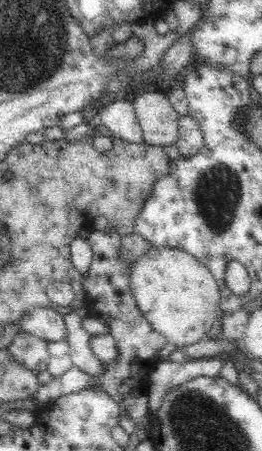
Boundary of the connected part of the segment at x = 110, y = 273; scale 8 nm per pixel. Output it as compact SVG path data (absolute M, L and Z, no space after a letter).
M109 229L107 233L93 231L89 234L87 241L91 244L93 261L89 265L89 275L82 277L85 289L85 304L89 315L93 318L107 322L111 328L111 336L117 340L117 361L105 364L103 376L89 376L83 373L77 366L73 365L61 375L51 377L51 381L45 385L39 385L37 393L32 396L35 404L46 405L50 401L56 401L59 397L77 393L87 387L98 387L105 391L110 397L118 401L121 409L128 409L130 417L134 423L142 423L147 434L151 431L151 423L148 407L148 395L143 395L143 387L149 385L145 373L151 373L158 363L154 355L168 341L153 328L144 315L137 309L131 290L129 289L130 267L129 263L121 263L118 258L121 235L114 229Z

